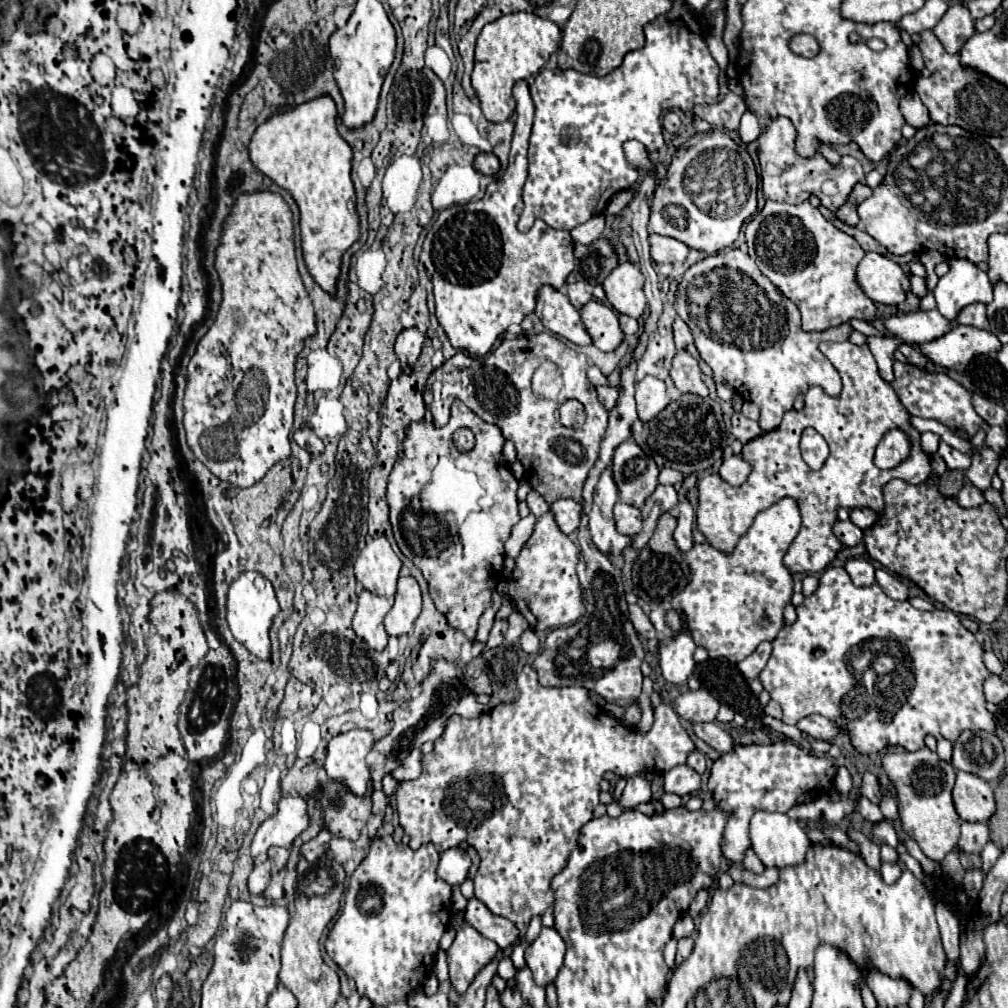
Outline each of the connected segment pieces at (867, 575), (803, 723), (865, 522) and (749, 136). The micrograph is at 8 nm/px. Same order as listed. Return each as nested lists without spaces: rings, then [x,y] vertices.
[[[850,558],[850,560],[846,560],[844,568],[856,586],[872,586],[876,582],[874,566],[866,558]]]
[[[810,714],[802,720],[798,720],[796,726],[798,726],[800,732],[804,732],[810,738],[816,738],[816,740],[818,738],[820,740],[832,740],[836,734],[840,734],[840,730],[828,718],[820,716],[820,714]]]
[[[854,508],[854,510],[850,510],[850,520],[852,520],[858,528],[868,530],[868,528],[878,520],[878,516],[876,516],[876,512],[870,510],[870,508]]]
[[[746,110],[744,116],[742,116],[742,122],[740,122],[740,128],[738,128],[740,140],[744,144],[750,144],[760,136],[760,132],[762,132],[762,126],[760,126],[758,116],[752,110]]]

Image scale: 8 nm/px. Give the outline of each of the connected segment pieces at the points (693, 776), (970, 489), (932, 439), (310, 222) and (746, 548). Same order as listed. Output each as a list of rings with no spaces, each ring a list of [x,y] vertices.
[[[680,764],[664,774],[664,790],[678,796],[694,794],[700,790],[700,774],[686,764]]]
[[[964,484],[964,486],[962,486],[962,490],[958,492],[956,500],[958,500],[958,504],[960,504],[960,506],[964,506],[964,508],[980,506],[980,504],[984,504],[984,502],[986,502],[986,498],[984,498],[982,490],[978,490],[974,484]]]
[[[924,432],[920,438],[920,448],[926,454],[934,454],[938,450],[938,436],[932,432]]]
[[[324,94],[290,110],[278,106],[276,114],[256,128],[250,142],[250,160],[278,186],[290,190],[298,202],[306,266],[326,292],[334,292],[342,254],[360,236],[354,184],[350,178],[352,148],[338,134],[334,100]]]
[[[784,498],[784,500],[776,502],[772,508],[764,510],[756,516],[754,524],[740,538],[740,542],[732,554],[724,554],[706,542],[694,544],[684,554],[684,558],[690,562],[692,580],[684,588],[684,592],[680,592],[672,598],[670,606],[676,608],[686,618],[684,624],[686,624],[688,634],[692,636],[696,646],[702,646],[708,650],[710,658],[728,658],[730,662],[736,664],[736,662],[744,660],[748,654],[752,654],[760,642],[764,642],[764,640],[772,642],[776,638],[776,634],[784,626],[784,620],[782,620],[784,606],[788,604],[788,600],[794,594],[792,592],[792,574],[784,568],[782,556],[788,550],[788,546],[792,544],[798,530],[800,530],[800,512],[796,508],[796,502],[792,498]]]

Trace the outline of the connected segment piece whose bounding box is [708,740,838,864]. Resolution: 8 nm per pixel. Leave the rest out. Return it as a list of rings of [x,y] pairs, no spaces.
[[[790,740],[746,746],[736,744],[736,748],[740,748],[738,752],[742,754],[734,754],[736,750],[730,750],[714,760],[708,789],[716,800],[716,808],[732,811],[722,834],[722,854],[730,862],[742,864],[744,852],[750,848],[748,826],[754,812],[788,812],[796,804],[824,796],[834,782],[838,766],[834,758],[816,756]]]

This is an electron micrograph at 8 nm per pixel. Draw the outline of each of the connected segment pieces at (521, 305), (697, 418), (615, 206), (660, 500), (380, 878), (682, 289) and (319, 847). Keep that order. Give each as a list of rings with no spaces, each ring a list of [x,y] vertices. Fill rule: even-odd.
[[[528,80],[516,82],[514,98],[518,102],[516,128],[506,172],[488,184],[480,200],[442,210],[428,234],[432,248],[426,266],[434,284],[436,318],[450,338],[450,344],[472,356],[486,356],[510,324],[520,324],[534,310],[536,292],[542,284],[552,284],[560,290],[574,270],[570,232],[548,228],[540,220],[526,234],[516,228],[524,206],[522,186],[528,176],[528,138],[536,110]]]
[[[682,394],[676,402],[670,402],[654,420],[636,420],[632,424],[632,438],[644,452],[650,452],[658,468],[674,468],[684,476],[688,476],[688,472],[708,470],[724,454],[724,420],[720,404],[698,394]]]
[[[624,190],[624,192],[618,192],[612,200],[610,200],[610,204],[606,206],[606,214],[618,214],[624,206],[628,206],[630,204],[630,200],[634,198],[634,192],[632,190]]]
[[[658,486],[654,490],[654,494],[646,500],[644,508],[642,508],[642,518],[644,518],[644,528],[640,530],[640,534],[634,534],[630,540],[632,550],[642,550],[644,544],[652,538],[654,528],[656,528],[656,520],[660,518],[660,514],[672,510],[678,504],[678,494],[674,490],[674,486]]]
[[[382,836],[374,838],[370,848],[372,850],[350,878],[342,914],[330,928],[324,946],[328,956],[346,972],[346,976],[354,978],[360,996],[366,996],[374,1006],[388,1006],[406,1000],[406,996],[420,988],[430,974],[438,942],[448,926],[452,888],[436,874],[440,854],[434,844],[422,844],[418,850],[412,850],[410,846],[396,844],[392,836]]]
[[[732,248],[728,252],[718,252],[712,254],[700,262],[696,262],[694,266],[690,266],[684,276],[682,282],[678,284],[678,292],[676,292],[676,312],[678,316],[688,324],[688,328],[692,330],[696,348],[702,356],[702,360],[712,368],[714,372],[714,382],[716,384],[726,384],[732,390],[736,390],[744,400],[750,398],[750,402],[754,402],[760,408],[760,428],[764,432],[770,432],[772,428],[778,428],[782,416],[792,410],[792,404],[796,400],[798,394],[806,394],[810,386],[820,386],[826,394],[840,394],[842,392],[842,380],[838,376],[838,370],[832,366],[832,362],[818,350],[818,344],[822,340],[848,340],[848,336],[854,332],[854,328],[850,324],[842,324],[824,332],[804,332],[800,328],[800,310],[798,306],[788,300],[756,266],[756,262],[740,252],[738,248]],[[728,290],[738,290],[740,294],[744,292],[754,292],[754,334],[746,332],[746,340],[740,338],[738,332],[730,330],[730,312],[724,312],[724,304],[732,304],[732,300],[728,298]]]
[[[324,828],[316,838],[312,838],[310,842],[302,844],[300,854],[308,860],[308,864],[316,864],[316,860],[320,860],[320,856],[324,856],[324,852],[328,850],[328,840],[330,840],[330,832]]]

